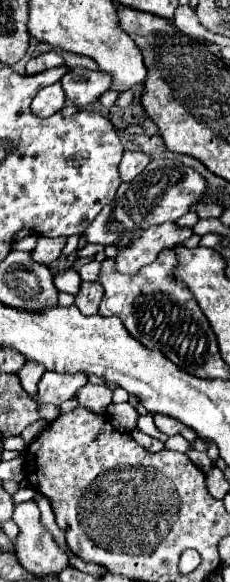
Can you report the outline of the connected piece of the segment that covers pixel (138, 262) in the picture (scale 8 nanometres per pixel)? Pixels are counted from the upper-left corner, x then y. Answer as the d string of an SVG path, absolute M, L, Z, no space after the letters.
M164 222L160 226L150 226L140 236L132 238L130 244L118 250L114 262L120 274L138 274L142 266L154 262L154 258L164 248L174 248L192 236L192 228L178 226L176 222Z

